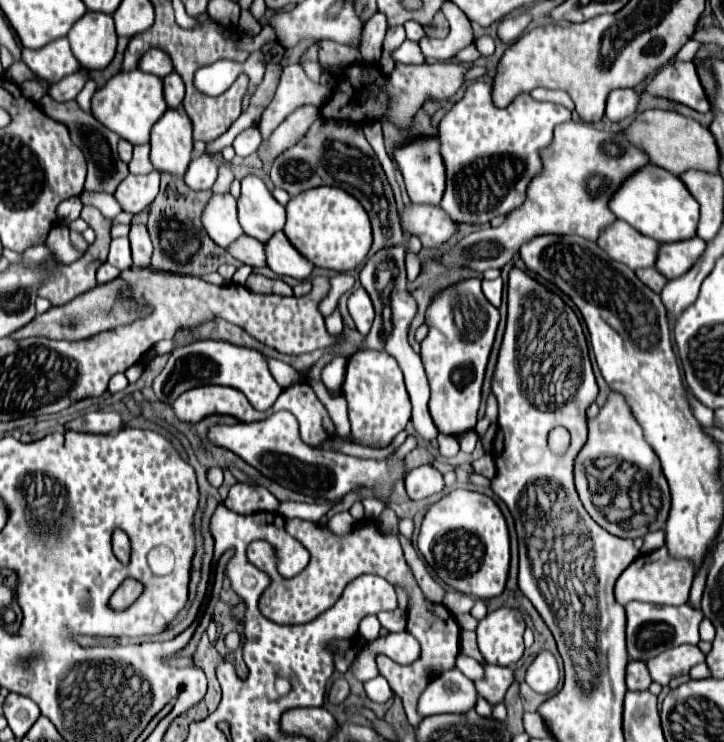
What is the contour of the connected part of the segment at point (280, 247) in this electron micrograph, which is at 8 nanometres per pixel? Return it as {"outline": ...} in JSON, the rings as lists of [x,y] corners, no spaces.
{"outline":[[[280,231],[276,233],[268,243],[266,243],[266,263],[268,267],[278,273],[278,275],[288,275],[294,277],[298,281],[304,281],[312,275],[314,267],[310,265],[310,261],[306,261],[302,257],[302,253],[298,253],[288,237]]]}

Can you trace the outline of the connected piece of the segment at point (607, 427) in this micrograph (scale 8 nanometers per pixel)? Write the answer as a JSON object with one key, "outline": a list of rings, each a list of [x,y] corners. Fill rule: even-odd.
{"outline":[[[610,393],[598,417],[594,421],[588,421],[588,427],[590,427],[588,443],[582,447],[576,459],[574,481],[578,495],[590,517],[608,533],[626,539],[644,537],[646,533],[664,529],[670,513],[668,483],[662,473],[658,455],[644,439],[642,427],[638,425],[638,421],[634,421],[634,413],[630,413],[630,405],[626,405],[622,393]],[[600,459],[608,459],[608,465],[600,467],[598,465]],[[590,465],[592,465],[592,489],[588,481]],[[600,491],[606,491],[608,495],[606,507],[600,507],[600,501],[596,501],[596,497],[604,495]]]}

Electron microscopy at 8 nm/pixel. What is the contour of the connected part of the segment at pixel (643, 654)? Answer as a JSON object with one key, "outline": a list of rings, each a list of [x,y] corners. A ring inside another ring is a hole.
{"outline":[[[630,601],[626,605],[626,639],[628,639],[628,655],[630,659],[640,659],[648,661],[672,647],[690,643],[698,645],[700,635],[698,635],[698,621],[702,621],[702,611],[692,609],[690,605],[652,605],[652,603],[642,603],[642,601]]]}

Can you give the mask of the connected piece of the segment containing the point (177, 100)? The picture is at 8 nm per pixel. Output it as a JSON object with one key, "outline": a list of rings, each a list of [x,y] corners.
{"outline":[[[170,73],[162,81],[164,81],[164,95],[166,95],[168,107],[170,109],[182,109],[182,101],[186,95],[182,77],[178,77],[178,73]]]}

